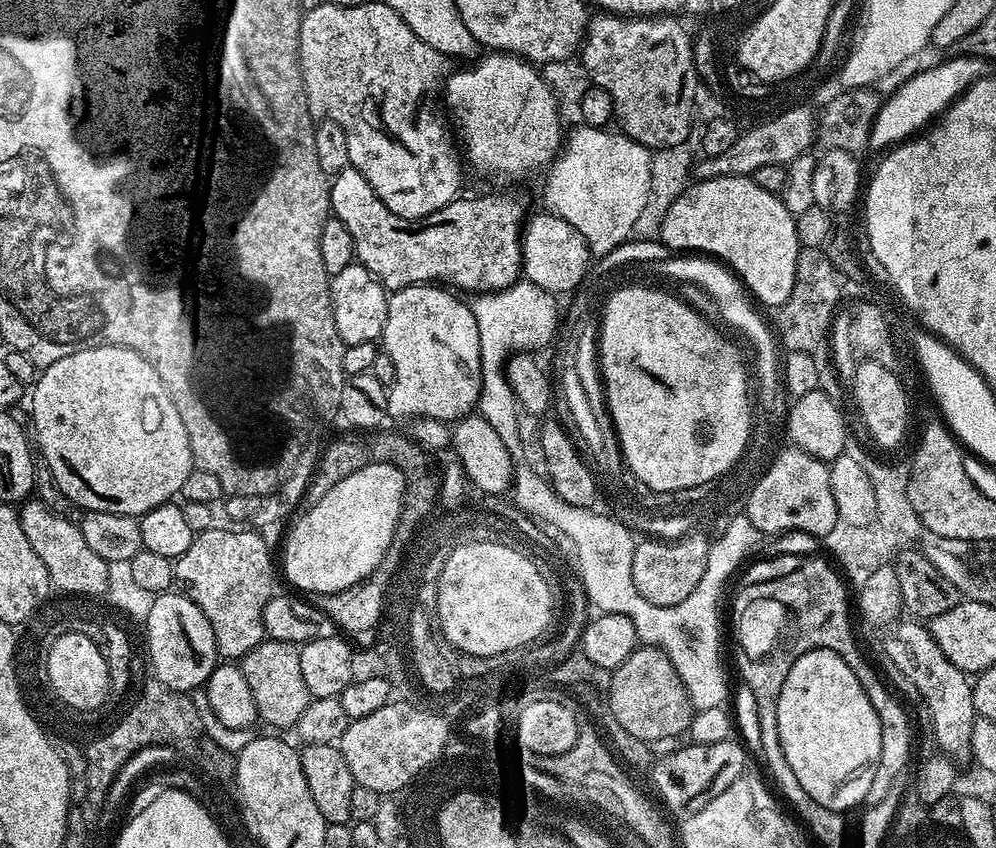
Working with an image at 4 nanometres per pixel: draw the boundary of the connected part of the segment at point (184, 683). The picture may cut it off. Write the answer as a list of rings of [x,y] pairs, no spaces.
[[[169,590],[161,592],[155,597],[153,606],[150,607],[150,614],[146,621],[146,628],[148,628],[148,656],[152,659],[150,663],[151,675],[155,678],[161,679],[162,682],[166,682],[167,685],[176,692],[191,693],[191,688],[207,685],[210,674],[216,669],[218,663],[218,657],[216,655],[216,643],[214,642],[214,630],[210,630],[210,622],[206,622],[206,614],[202,614],[202,610],[198,610],[198,606],[194,606],[194,602],[190,602],[190,598],[186,595],[181,594],[176,590]]]

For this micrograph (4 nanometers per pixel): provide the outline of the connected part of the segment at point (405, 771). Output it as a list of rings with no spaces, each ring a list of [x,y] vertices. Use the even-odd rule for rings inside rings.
[[[387,704],[382,706],[382,710],[374,710],[374,714],[366,714],[366,718],[351,721],[346,734],[342,734],[338,747],[357,784],[385,794],[403,784],[417,768],[436,756],[440,745],[444,743],[448,725],[443,716]]]

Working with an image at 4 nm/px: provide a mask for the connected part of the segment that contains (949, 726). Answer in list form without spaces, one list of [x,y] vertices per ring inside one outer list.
[[[900,620],[891,625],[885,632],[887,633],[882,640],[882,648],[893,666],[908,680],[910,685],[914,686],[926,704],[932,722],[934,738],[940,746],[939,751],[955,761],[967,761],[971,755],[969,750],[970,733],[973,729],[973,722],[977,718],[973,706],[972,685],[967,673],[958,670],[946,658],[946,654],[939,649],[931,632],[923,623],[916,620]]]

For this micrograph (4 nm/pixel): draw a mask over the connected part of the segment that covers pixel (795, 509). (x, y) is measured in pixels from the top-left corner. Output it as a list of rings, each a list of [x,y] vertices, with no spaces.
[[[788,446],[765,470],[764,477],[753,486],[752,493],[747,493],[746,514],[762,534],[806,531],[819,538],[826,537],[839,520],[830,486],[829,465],[795,446]]]

